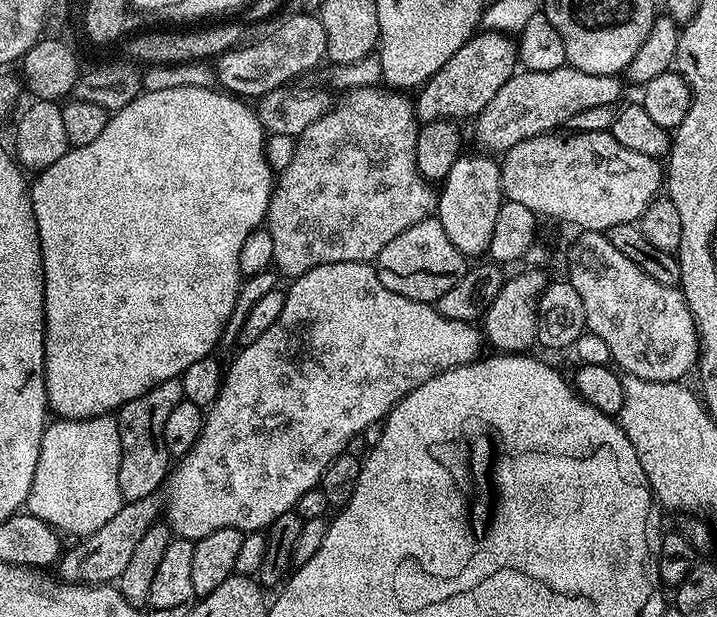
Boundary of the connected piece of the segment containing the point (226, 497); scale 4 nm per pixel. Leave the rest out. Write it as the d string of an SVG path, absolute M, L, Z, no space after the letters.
M334 262L314 266L314 270L306 270L306 274L295 277L292 284L284 292L284 305L282 314L262 334L262 338L243 345L240 353L232 360L232 365L227 365L224 381L220 393L211 408L207 409L204 429L198 442L175 465L167 485L168 492L168 517L167 523L179 539L198 541L206 538L206 534L214 534L214 530L223 528L236 528L245 534L267 529L282 514L293 511L302 494L311 488L317 487L330 462L339 452L345 451L348 443L355 436L367 433L371 424L379 425L397 402L410 390L422 386L422 382L430 382L438 374L463 364L471 364L481 355L482 332L479 327L466 322L454 322L454 318L446 318L432 304L423 304L417 300L406 298L402 294L394 294L394 290L386 290L382 286L382 278L378 278L375 267L371 263L362 262Z

